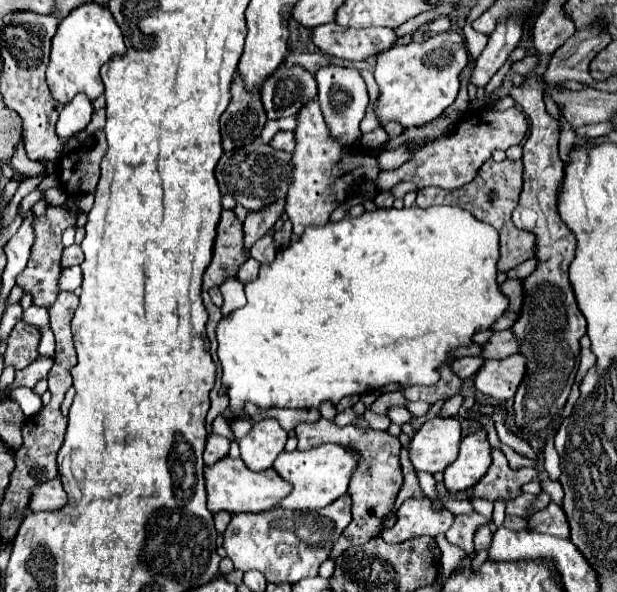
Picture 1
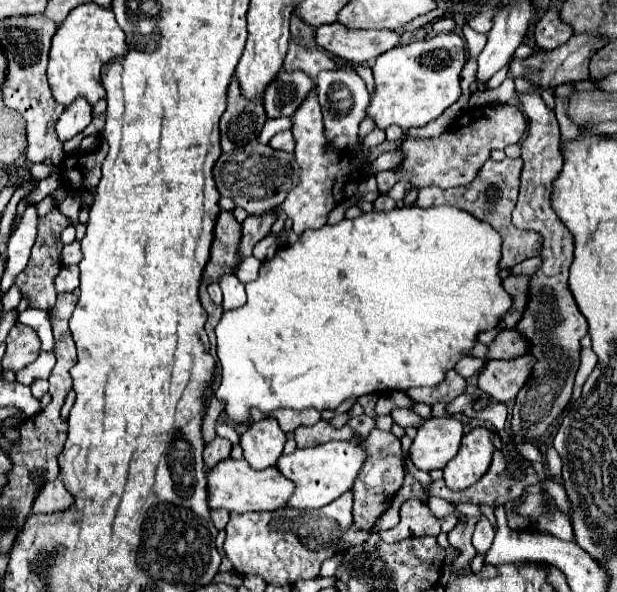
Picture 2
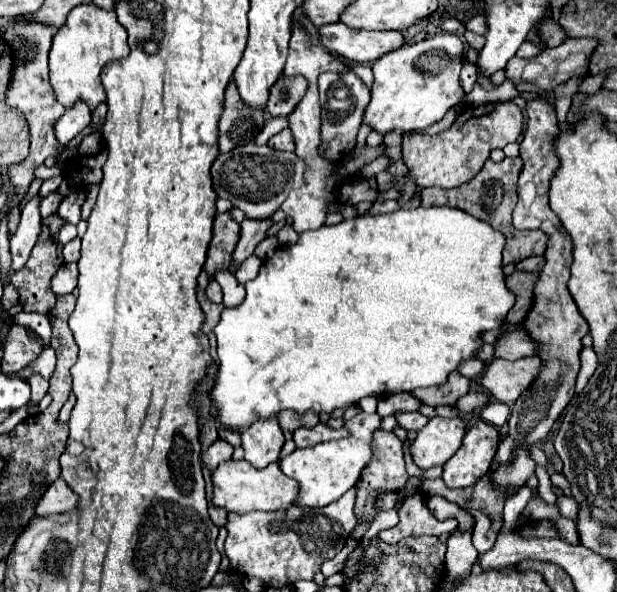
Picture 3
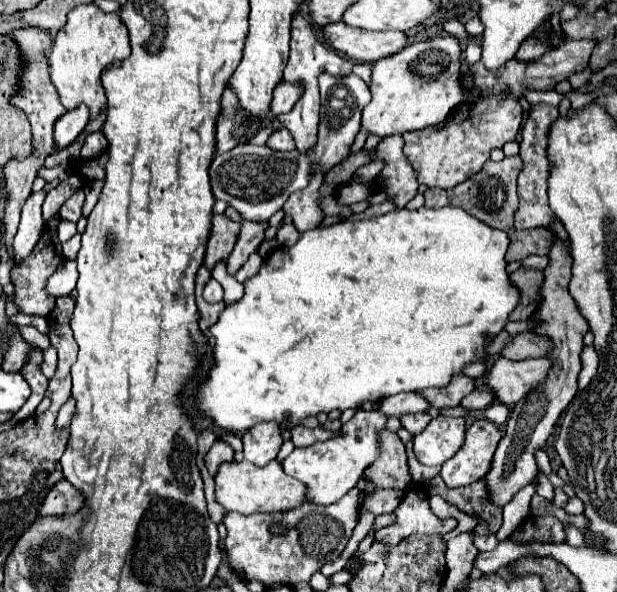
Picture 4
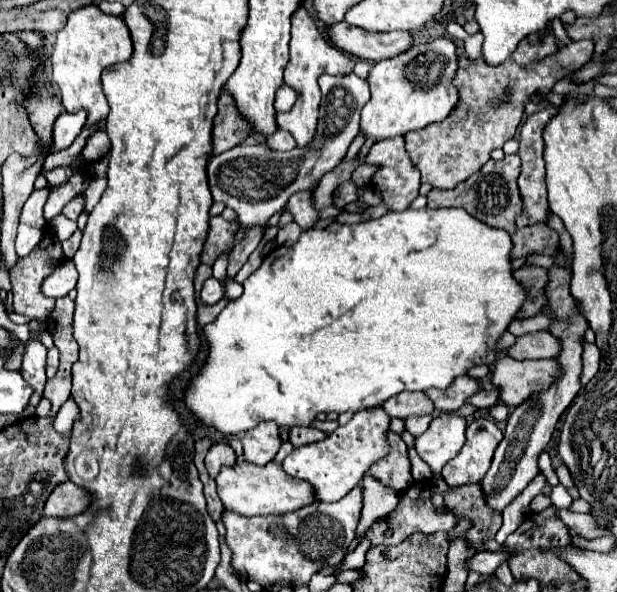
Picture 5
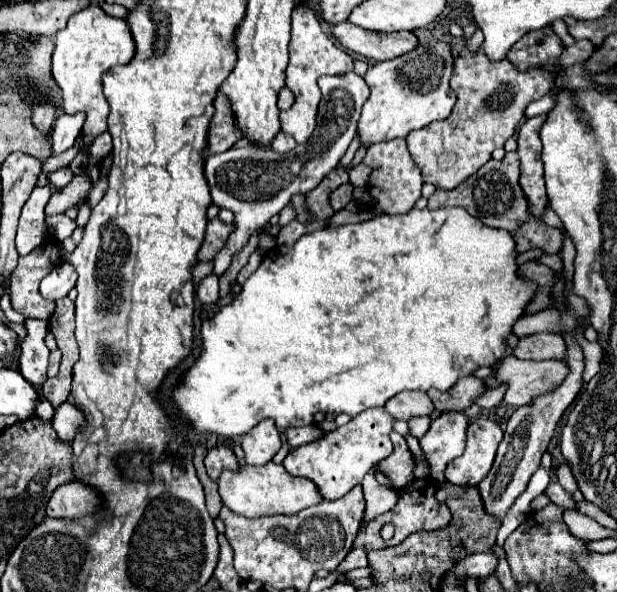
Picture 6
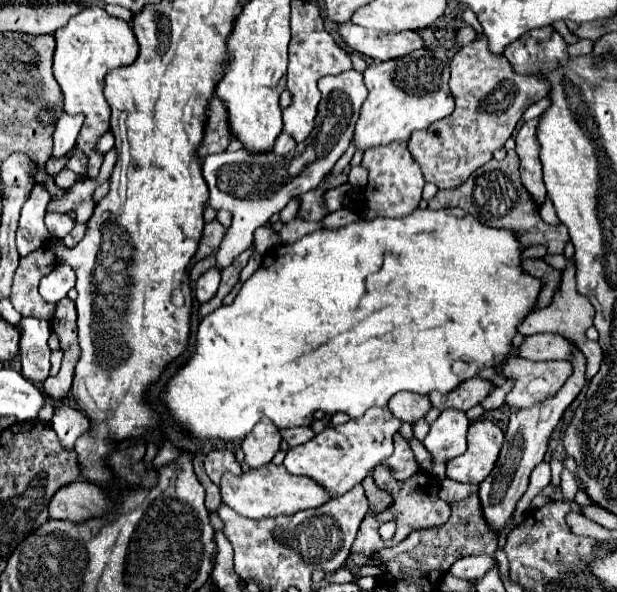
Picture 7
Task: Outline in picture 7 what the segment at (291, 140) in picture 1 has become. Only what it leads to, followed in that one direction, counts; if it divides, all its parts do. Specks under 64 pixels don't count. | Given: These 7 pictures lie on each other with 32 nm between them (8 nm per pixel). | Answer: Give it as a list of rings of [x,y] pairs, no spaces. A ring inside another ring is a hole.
[[[280,132],[280,136],[276,138],[276,144],[274,144],[274,152],[276,154],[288,154],[288,152],[292,152],[296,148],[296,140],[290,136],[290,134],[286,134],[286,132]]]

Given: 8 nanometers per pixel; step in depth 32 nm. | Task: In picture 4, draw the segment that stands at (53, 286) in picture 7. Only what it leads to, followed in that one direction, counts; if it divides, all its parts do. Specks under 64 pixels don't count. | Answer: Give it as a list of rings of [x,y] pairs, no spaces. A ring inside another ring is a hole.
[[[64,262],[58,266],[58,270],[52,274],[52,278],[48,280],[48,294],[52,296],[68,296],[74,288],[76,288],[76,280],[78,280],[78,270],[76,270],[76,262]]]

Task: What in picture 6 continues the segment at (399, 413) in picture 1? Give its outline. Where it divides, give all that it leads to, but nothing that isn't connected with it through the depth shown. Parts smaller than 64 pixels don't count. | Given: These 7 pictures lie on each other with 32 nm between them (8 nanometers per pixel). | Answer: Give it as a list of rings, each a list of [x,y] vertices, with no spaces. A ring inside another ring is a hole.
[[[420,416],[420,418],[410,418],[408,420],[408,428],[410,428],[410,434],[420,438],[426,434],[426,426],[430,426],[430,416]]]

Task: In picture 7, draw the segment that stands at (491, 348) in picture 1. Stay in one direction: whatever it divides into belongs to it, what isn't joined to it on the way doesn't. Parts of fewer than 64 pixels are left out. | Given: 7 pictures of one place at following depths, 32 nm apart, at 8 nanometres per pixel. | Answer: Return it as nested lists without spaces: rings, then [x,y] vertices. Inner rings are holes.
[[[534,334],[526,336],[516,356],[528,360],[570,360],[574,344],[560,334]]]

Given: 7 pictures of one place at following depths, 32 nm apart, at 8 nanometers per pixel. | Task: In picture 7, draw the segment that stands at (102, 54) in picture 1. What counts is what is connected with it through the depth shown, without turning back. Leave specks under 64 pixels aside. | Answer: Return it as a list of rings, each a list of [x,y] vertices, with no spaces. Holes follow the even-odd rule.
[[[88,6],[76,16],[68,20],[68,24],[54,34],[56,38],[56,50],[54,50],[54,78],[62,88],[64,94],[64,112],[66,114],[78,114],[82,112],[86,116],[82,132],[78,136],[78,148],[88,156],[88,176],[96,180],[102,154],[94,152],[94,142],[110,130],[110,106],[104,100],[102,88],[104,88],[104,76],[118,68],[128,66],[132,60],[136,60],[138,54],[138,42],[128,22],[110,16],[100,6]]]

